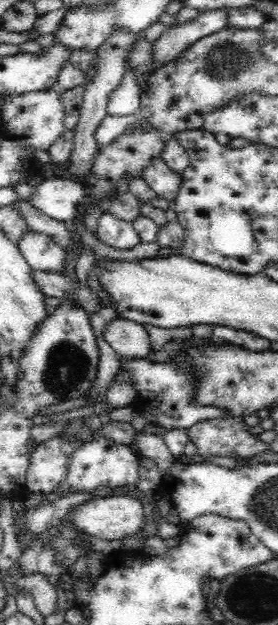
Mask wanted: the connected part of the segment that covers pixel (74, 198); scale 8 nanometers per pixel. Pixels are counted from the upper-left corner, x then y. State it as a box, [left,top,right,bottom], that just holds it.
[27,175,85,222]

